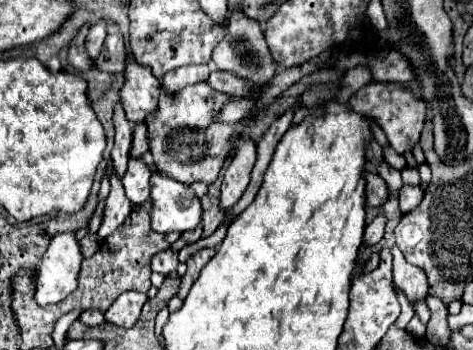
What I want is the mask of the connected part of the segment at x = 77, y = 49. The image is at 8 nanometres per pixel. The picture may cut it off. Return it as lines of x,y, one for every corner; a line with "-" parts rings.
84,25
80,35
76,35
76,39
70,45
70,65
74,65
74,69
78,69
78,71
90,71
90,69
96,67
92,63
92,59
88,57
86,47
84,47
86,35
88,35
88,25

